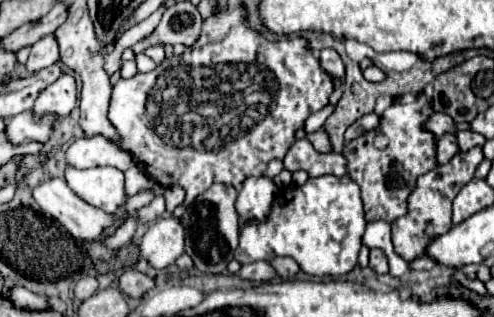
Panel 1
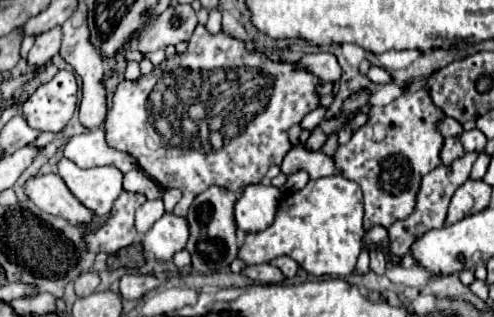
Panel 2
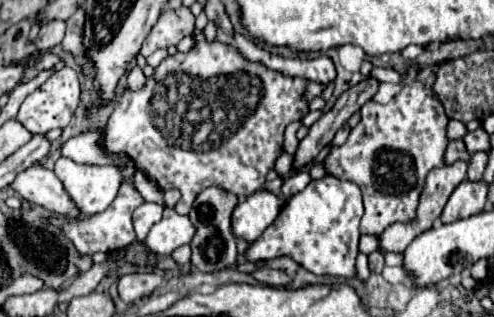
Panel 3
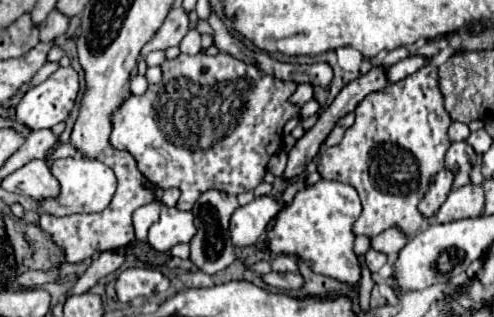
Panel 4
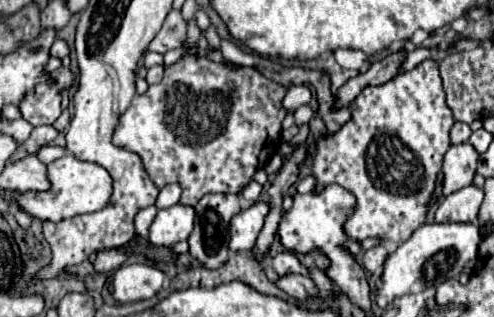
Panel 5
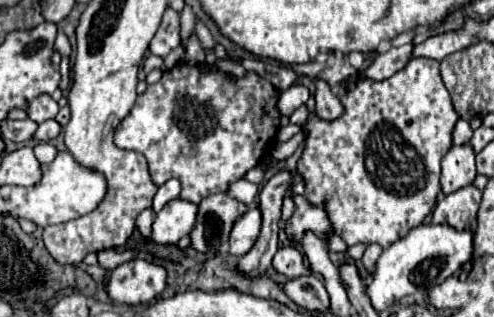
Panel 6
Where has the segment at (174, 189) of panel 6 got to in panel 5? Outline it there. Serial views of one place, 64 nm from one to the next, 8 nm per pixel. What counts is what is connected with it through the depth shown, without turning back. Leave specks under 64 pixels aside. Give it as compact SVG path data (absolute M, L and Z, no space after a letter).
M166 184L166 186L160 190L158 198L156 198L156 208L168 208L168 206L178 204L180 192L182 192L182 188L180 188L178 184Z

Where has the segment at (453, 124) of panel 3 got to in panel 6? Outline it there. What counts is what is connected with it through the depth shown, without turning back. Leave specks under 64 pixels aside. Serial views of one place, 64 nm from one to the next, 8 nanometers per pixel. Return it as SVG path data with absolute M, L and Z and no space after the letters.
M458 120L456 128L454 128L454 144L468 144L472 138L472 128L468 120Z

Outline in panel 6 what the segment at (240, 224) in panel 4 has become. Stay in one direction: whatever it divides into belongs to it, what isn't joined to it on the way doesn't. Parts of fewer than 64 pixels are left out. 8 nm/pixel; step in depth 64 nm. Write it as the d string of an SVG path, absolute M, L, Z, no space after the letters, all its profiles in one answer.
M258 208L242 214L236 220L232 234L230 234L230 254L244 256L244 252L248 252L252 248L252 244L256 242L258 234L260 234L260 224L262 224L262 214Z

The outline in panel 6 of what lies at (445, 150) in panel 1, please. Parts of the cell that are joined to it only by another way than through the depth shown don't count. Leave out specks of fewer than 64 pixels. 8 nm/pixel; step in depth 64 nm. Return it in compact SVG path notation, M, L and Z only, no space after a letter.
M452 146L450 152L442 160L442 178L440 186L444 194L452 194L476 178L476 162L474 162L472 146Z

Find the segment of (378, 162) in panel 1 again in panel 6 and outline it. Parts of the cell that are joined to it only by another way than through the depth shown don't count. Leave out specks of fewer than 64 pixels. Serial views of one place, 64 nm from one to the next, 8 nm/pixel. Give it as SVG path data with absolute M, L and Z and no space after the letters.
M410 58L408 64L396 72L394 76L386 78L386 80L368 80L368 78L360 78L360 76L350 76L348 80L344 80L344 84L338 86L338 94L336 94L344 106L342 116L338 116L336 120L322 120L314 114L314 110L310 110L306 122L302 124L302 130L306 132L306 140L304 140L304 150L302 156L298 160L298 174L306 186L304 198L310 204L324 204L326 212L328 212L328 220L332 220L332 228L334 232L348 244L380 244L382 248L388 248L388 244L394 244L396 240L400 240L400 236L406 236L412 228L416 228L416 224L422 224L424 218L432 212L434 204L436 204L436 196L440 192L440 160L442 156L452 148L452 128L456 126L458 118L456 110L452 108L452 100L448 90L444 88L444 82L440 78L440 64L432 58Z

